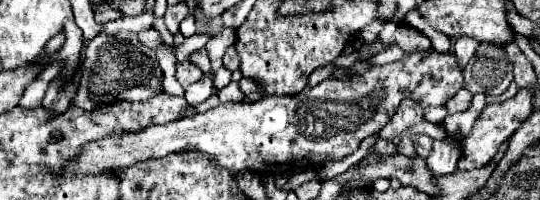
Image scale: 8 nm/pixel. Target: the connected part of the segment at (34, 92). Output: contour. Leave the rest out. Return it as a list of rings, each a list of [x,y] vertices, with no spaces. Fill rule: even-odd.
[[[47,67],[47,69],[27,87],[27,91],[25,91],[23,97],[21,97],[21,105],[23,105],[23,107],[39,107],[45,91],[47,91],[49,81],[55,79],[55,77],[57,77],[57,67]]]

